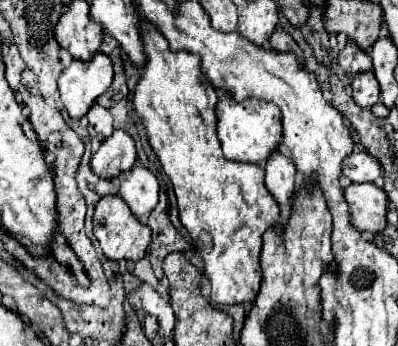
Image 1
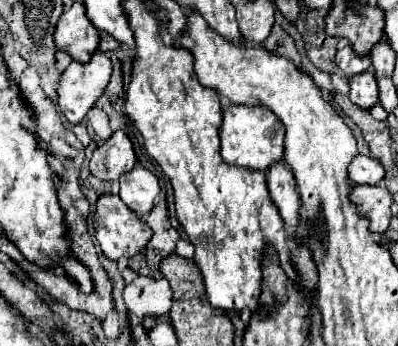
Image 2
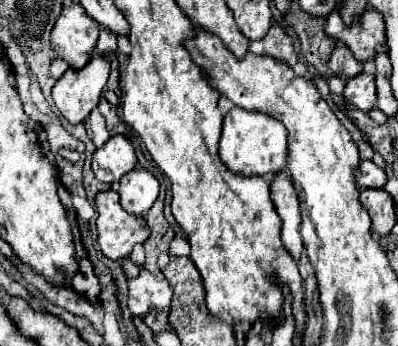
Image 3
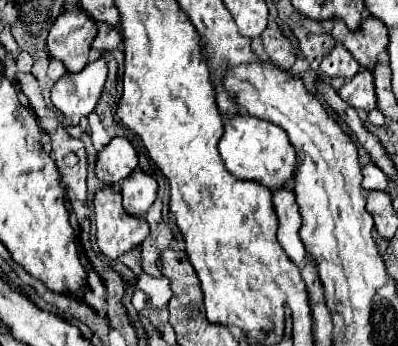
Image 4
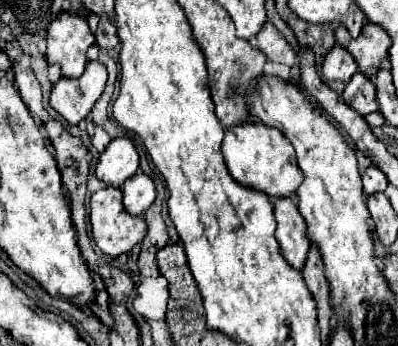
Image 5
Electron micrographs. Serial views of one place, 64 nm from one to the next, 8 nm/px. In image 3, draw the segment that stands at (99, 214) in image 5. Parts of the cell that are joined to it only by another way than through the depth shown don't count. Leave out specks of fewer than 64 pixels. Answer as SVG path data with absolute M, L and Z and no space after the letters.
M114 190L96 194L96 230L98 244L106 258L120 260L130 256L134 244L146 242L150 236L150 228L144 218L128 214L120 206L120 196Z

